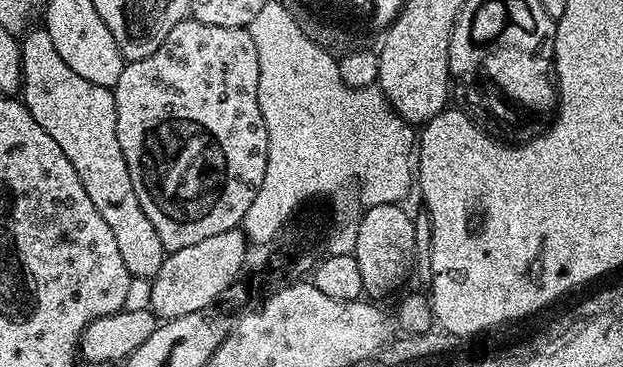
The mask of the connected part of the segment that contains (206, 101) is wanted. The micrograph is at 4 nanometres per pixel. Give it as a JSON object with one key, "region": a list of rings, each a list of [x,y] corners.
{"region":[[[188,16],[177,23],[173,32],[169,32],[169,36],[165,36],[157,52],[149,52],[149,56],[124,65],[121,76],[117,76],[113,93],[117,108],[117,141],[121,144],[121,152],[129,168],[129,180],[133,180],[133,192],[137,192],[141,208],[145,208],[145,216],[149,216],[153,228],[157,228],[157,236],[161,236],[164,251],[189,248],[189,244],[197,244],[208,236],[217,236],[217,232],[236,229],[242,223],[245,212],[249,212],[249,204],[253,204],[253,196],[257,196],[261,180],[265,180],[265,164],[269,152],[269,132],[265,128],[265,120],[259,107],[257,44],[253,44],[250,29],[242,26],[217,28],[217,24],[201,24],[197,19]]]}

